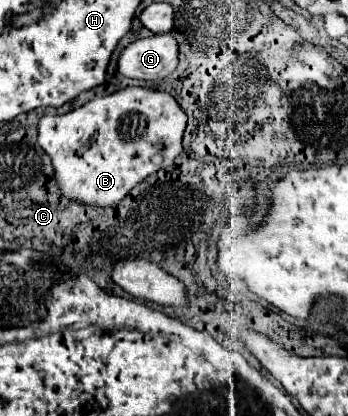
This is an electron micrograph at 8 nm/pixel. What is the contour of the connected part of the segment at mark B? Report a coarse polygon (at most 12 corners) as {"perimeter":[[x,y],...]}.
{"perimeter":[[167,92],[41,116],[63,198],[109,208],[183,152]]}

